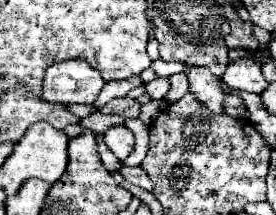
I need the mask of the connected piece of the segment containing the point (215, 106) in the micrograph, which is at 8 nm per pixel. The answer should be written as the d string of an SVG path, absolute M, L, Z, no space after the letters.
M186 68L184 70L188 76L188 92L192 92L192 96L196 96L196 100L200 100L202 104L206 104L212 112L224 112L222 108L222 100L224 100L224 90L218 84L218 78L208 70L208 68Z

